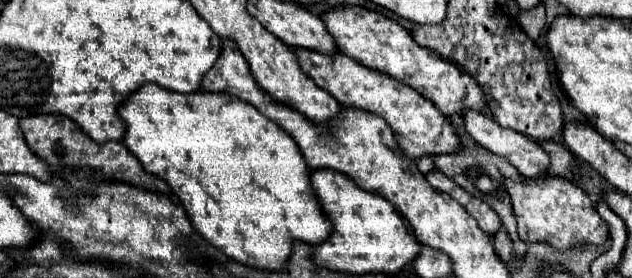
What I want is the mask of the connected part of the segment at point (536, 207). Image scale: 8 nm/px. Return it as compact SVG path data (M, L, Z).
M541 178L541 180L525 180L517 184L513 180L505 180L505 188L511 196L511 204L517 218L519 236L523 242L547 242L555 250L567 250L571 246L595 244L601 246L609 238L609 224L597 214L591 198L567 178Z

